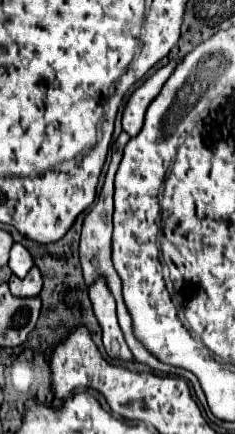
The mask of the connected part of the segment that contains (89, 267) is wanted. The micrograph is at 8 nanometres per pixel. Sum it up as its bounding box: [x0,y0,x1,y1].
[79,131,207,409]

